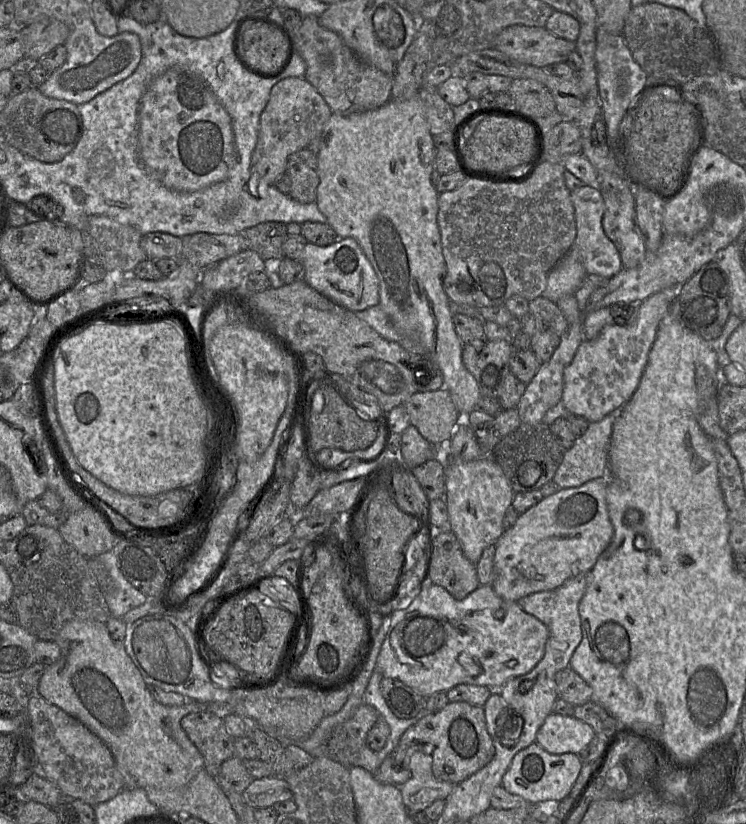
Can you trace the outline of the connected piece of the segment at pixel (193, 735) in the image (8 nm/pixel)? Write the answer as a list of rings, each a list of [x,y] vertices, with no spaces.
[[[211,712],[189,713],[182,718],[181,727],[203,756],[207,772],[216,779],[222,763],[235,756],[235,738],[227,732],[223,718]]]

